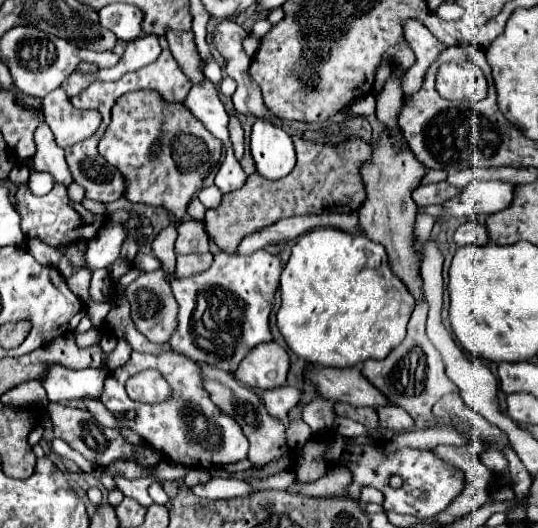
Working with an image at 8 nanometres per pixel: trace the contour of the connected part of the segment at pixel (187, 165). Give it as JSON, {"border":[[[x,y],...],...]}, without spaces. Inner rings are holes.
{"border":[[[135,91],[119,97],[111,111],[111,123],[99,141],[99,153],[103,159],[125,175],[125,197],[129,201],[159,205],[175,213],[176,221],[163,229],[152,242],[152,252],[161,261],[169,281],[173,279],[176,265],[174,244],[177,225],[185,215],[187,203],[201,189],[201,179],[217,167],[221,147],[221,141],[213,137],[181,103],[167,103],[155,91]],[[157,139],[161,141],[159,153],[151,159],[149,149]]]}

